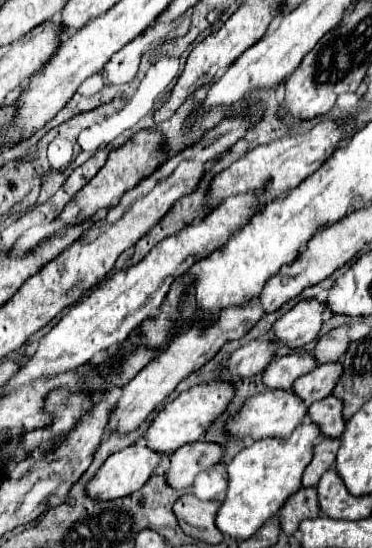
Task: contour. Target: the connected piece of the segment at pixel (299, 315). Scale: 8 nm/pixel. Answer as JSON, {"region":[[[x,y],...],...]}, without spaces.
{"region":[[[316,299],[300,301],[272,325],[272,339],[286,347],[304,347],[314,341],[322,327],[324,303]]]}

